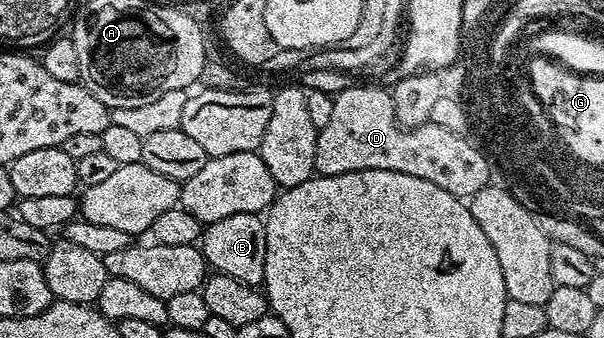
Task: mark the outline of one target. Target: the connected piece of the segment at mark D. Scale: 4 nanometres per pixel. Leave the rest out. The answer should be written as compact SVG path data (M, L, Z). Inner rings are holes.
M352 84L345 87L340 94L334 95L333 117L329 124L319 127L317 136L317 160L315 169L322 176L341 176L345 172L361 172L362 170L389 170L405 172L409 176L421 176L445 188L458 198L470 200L481 188L485 188L492 176L487 173L491 165L483 161L478 150L468 146L466 133L450 130L436 122L428 121L421 127L407 129L398 122L395 111L394 96L390 89L382 90L379 86L358 86Z

